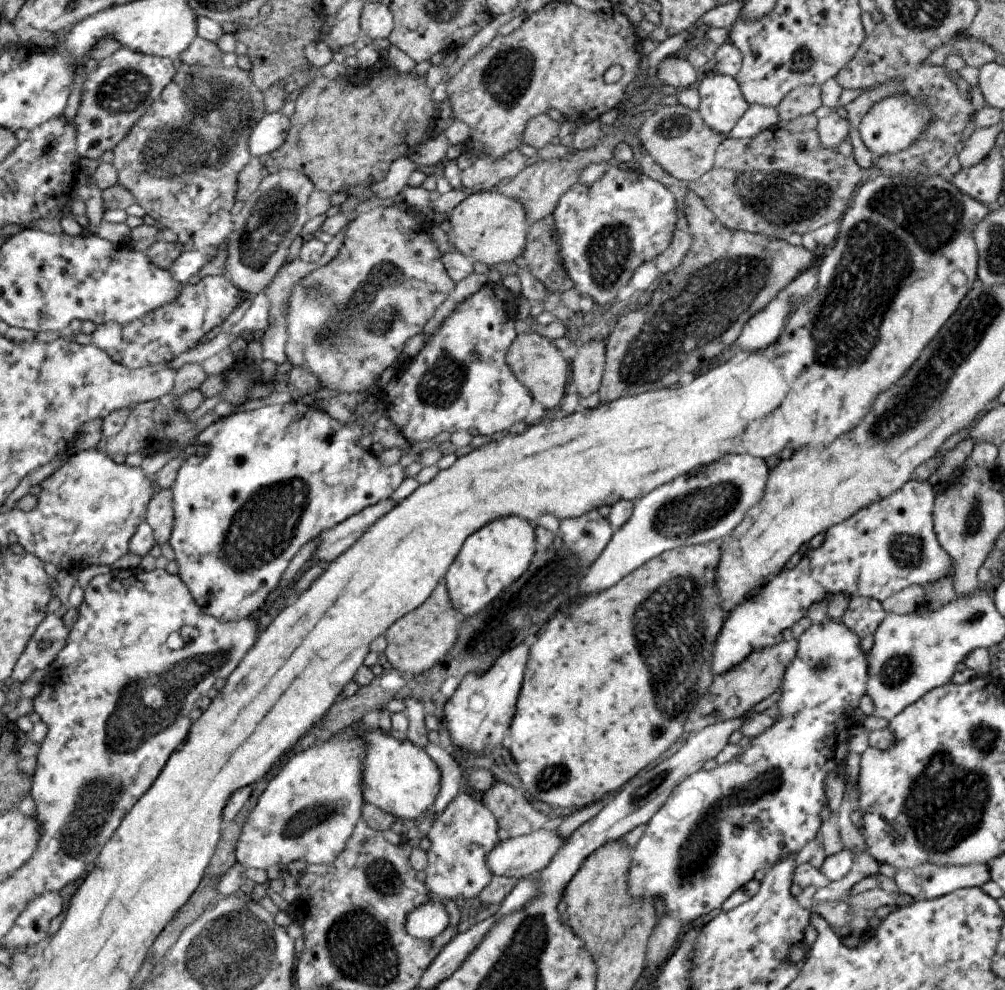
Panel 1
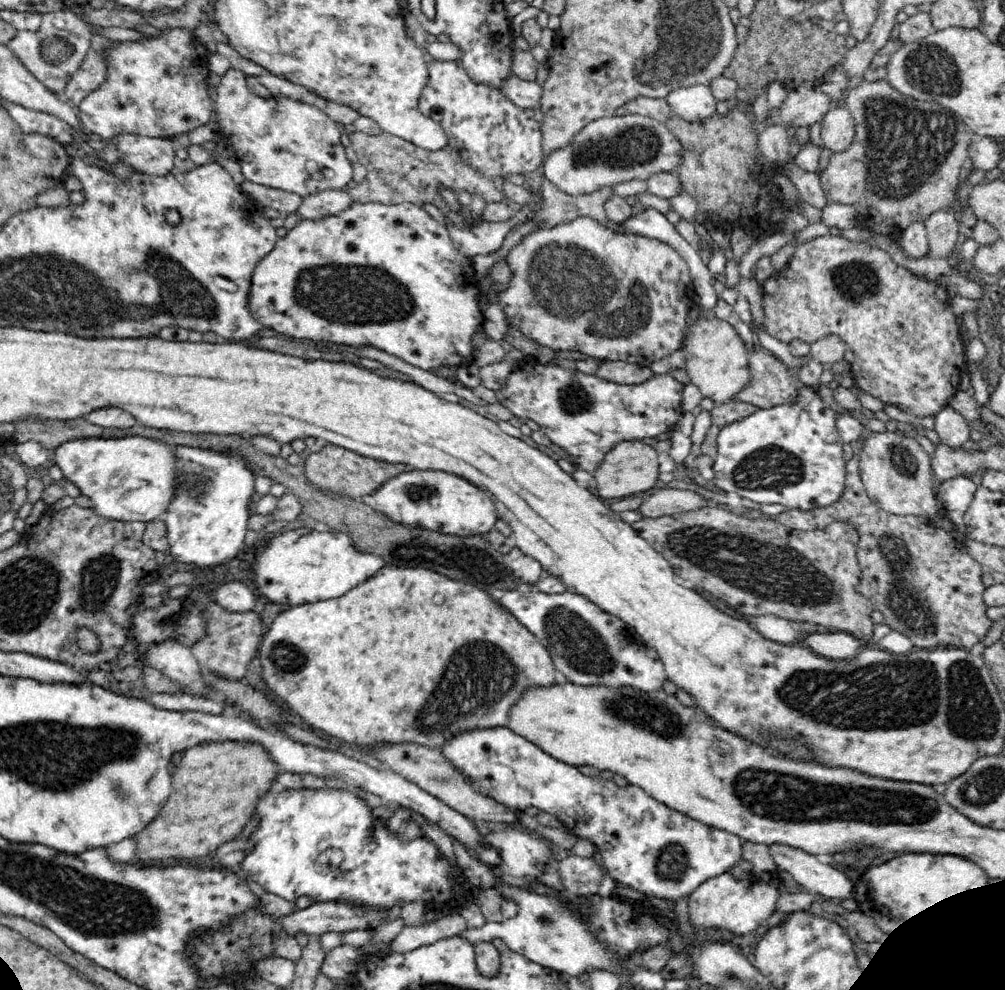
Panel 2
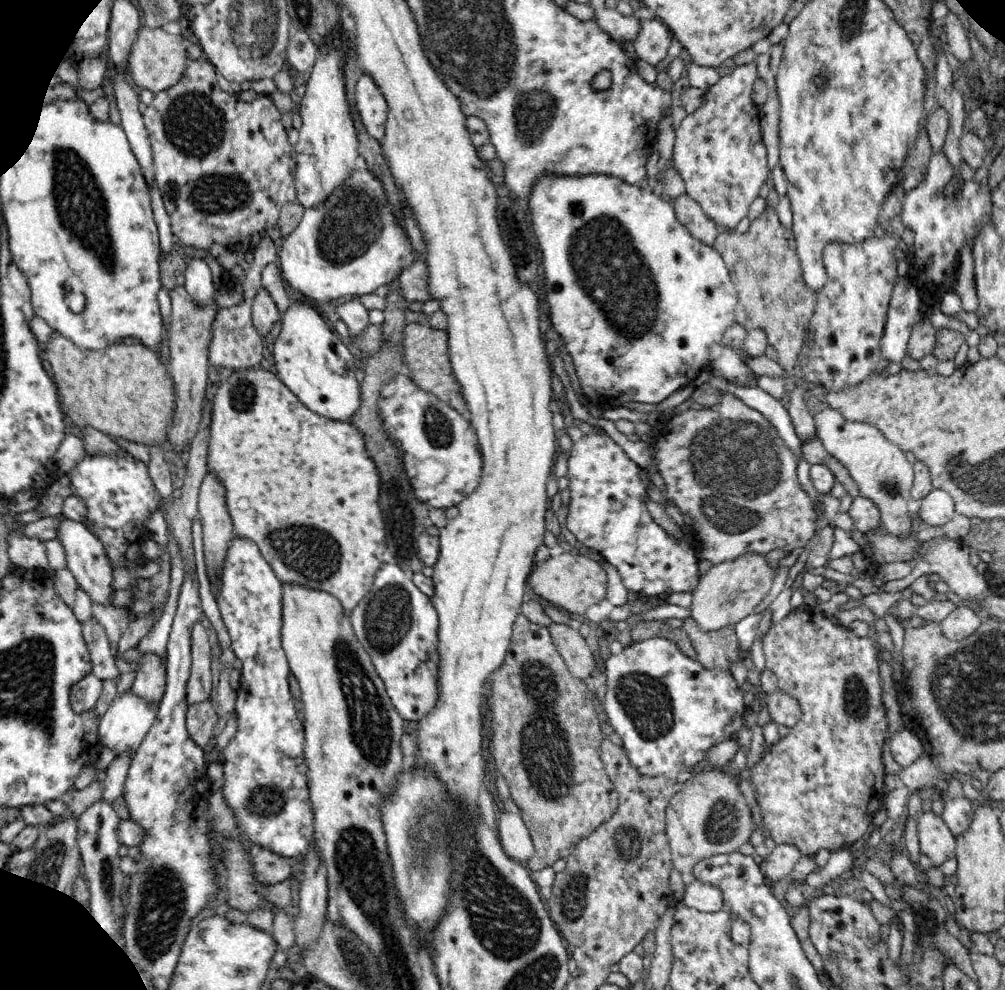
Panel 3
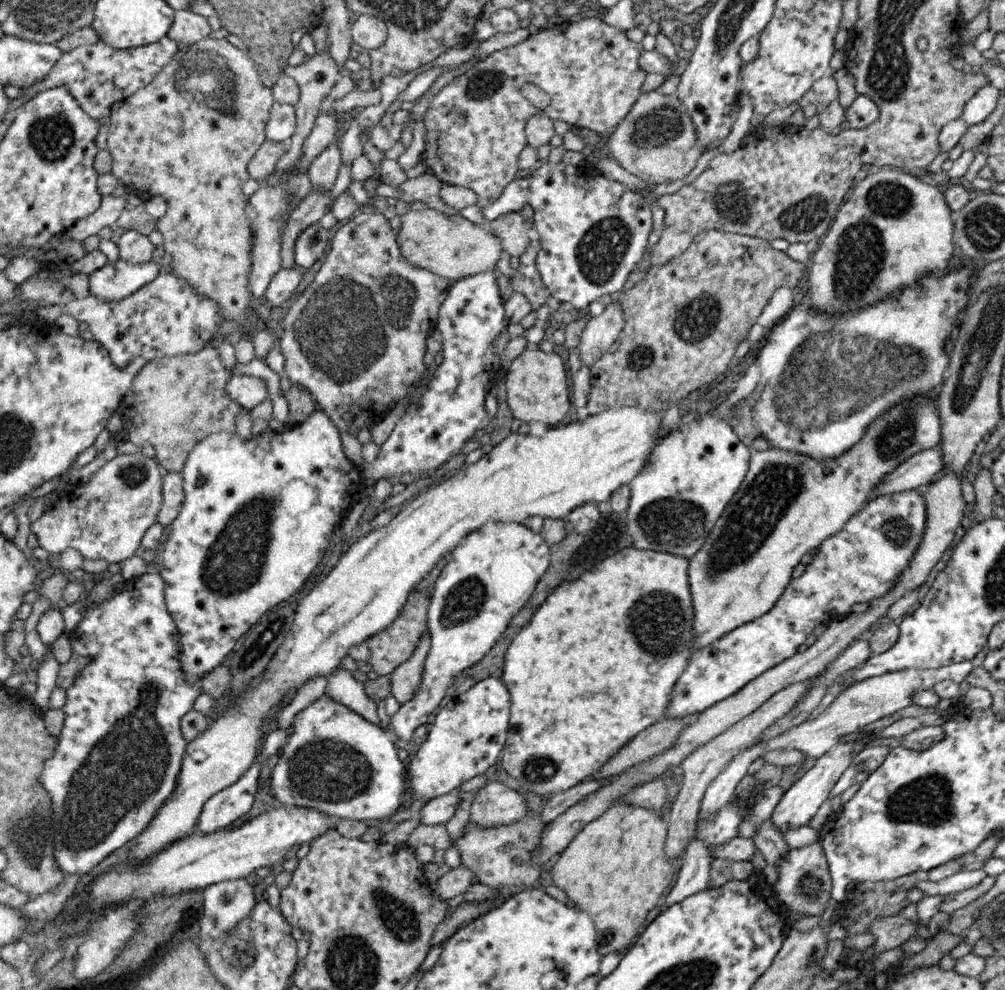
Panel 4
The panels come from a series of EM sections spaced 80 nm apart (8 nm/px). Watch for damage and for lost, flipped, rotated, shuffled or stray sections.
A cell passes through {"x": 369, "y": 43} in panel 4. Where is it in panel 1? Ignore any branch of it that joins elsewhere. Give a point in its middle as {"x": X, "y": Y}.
{"x": 375, "y": 21}

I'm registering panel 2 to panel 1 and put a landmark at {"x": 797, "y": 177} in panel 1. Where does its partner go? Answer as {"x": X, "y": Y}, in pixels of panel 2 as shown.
{"x": 934, "y": 593}

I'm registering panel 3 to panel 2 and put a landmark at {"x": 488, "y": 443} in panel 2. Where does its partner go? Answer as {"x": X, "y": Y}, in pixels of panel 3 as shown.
{"x": 528, "y": 464}

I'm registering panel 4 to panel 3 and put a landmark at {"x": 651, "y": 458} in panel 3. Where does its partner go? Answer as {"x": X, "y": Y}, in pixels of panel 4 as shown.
{"x": 386, "y": 399}

